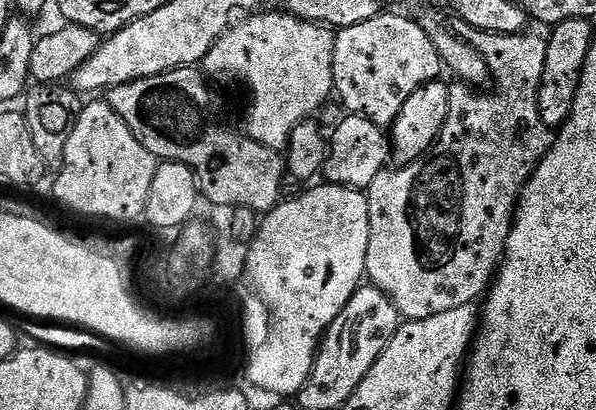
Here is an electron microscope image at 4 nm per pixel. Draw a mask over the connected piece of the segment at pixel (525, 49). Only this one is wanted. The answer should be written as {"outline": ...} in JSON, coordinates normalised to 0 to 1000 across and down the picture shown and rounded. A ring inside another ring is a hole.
{"outline":[[[782,56],[772,73],[777,98],[812,137],[829,222],[809,229],[815,224],[792,210],[757,207],[752,283],[728,354],[696,395],[661,410],[668,415],[641,415],[612,466],[621,539],[614,678],[619,695],[638,702],[638,712],[654,724],[669,768],[681,780],[738,771],[738,761],[753,761],[787,737],[800,739],[820,710],[849,617],[869,480],[883,441],[896,427],[896,412],[913,390],[926,344],[924,310],[906,293],[903,261],[916,93],[891,78],[805,78],[805,68]]]}

